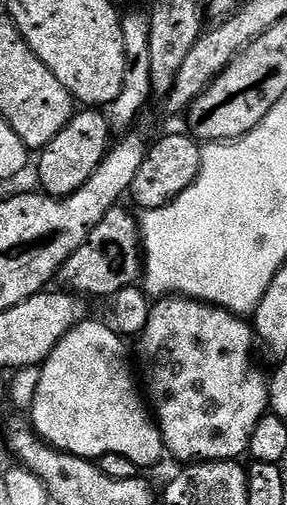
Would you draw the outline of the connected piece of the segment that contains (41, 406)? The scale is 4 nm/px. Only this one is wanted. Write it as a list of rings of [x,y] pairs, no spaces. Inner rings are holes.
[[[88,318],[71,328],[69,334],[65,334],[65,338],[57,342],[49,358],[41,365],[39,385],[33,393],[32,400],[35,401],[31,404],[29,423],[46,444],[68,452],[70,456],[82,456],[84,460],[95,462],[105,454],[121,454],[140,470],[147,470],[165,456],[163,435],[160,434],[156,421],[137,387],[136,373],[133,368],[131,373],[130,366],[126,364],[127,348],[123,344],[126,344],[124,337],[120,336],[110,323],[98,324],[94,318]]]

